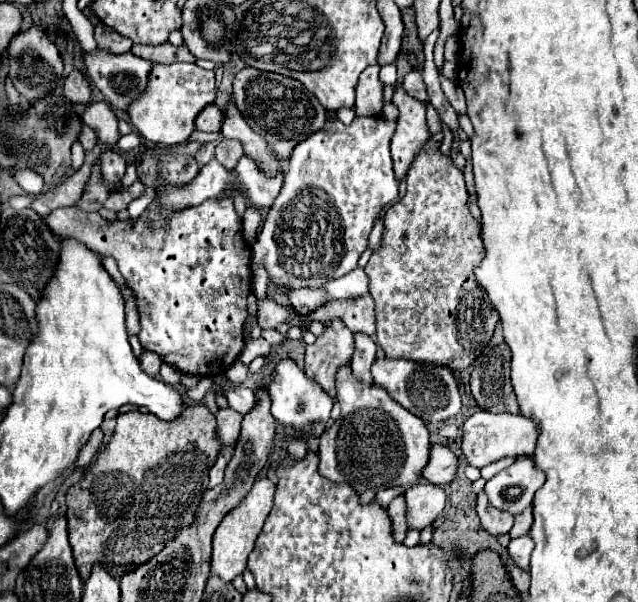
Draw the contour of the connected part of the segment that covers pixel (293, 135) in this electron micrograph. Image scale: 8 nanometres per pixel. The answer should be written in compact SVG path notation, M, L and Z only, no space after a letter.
M244 67L234 79L234 99L238 111L254 129L254 133L262 135L270 145L270 151L282 161L290 157L298 143L310 137L310 133L322 129L326 123L326 109L318 103L314 93L310 93L300 81L278 73Z

